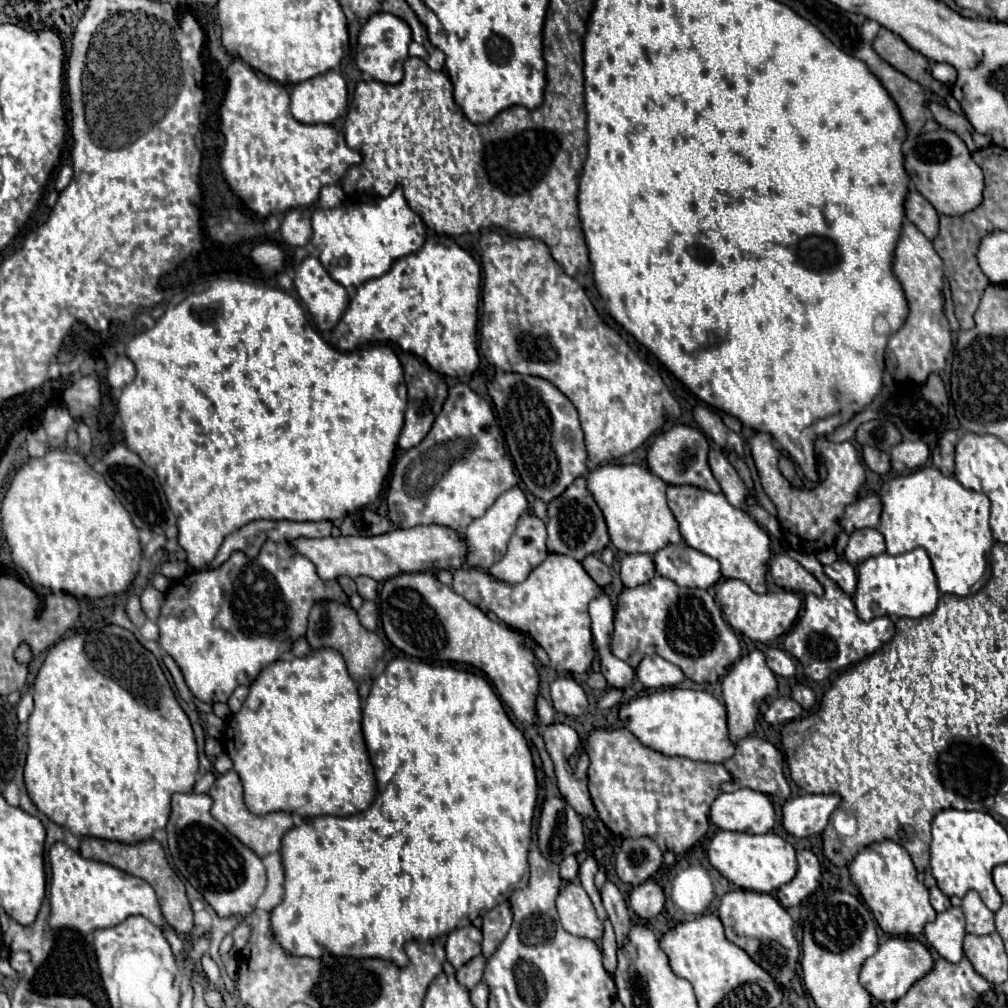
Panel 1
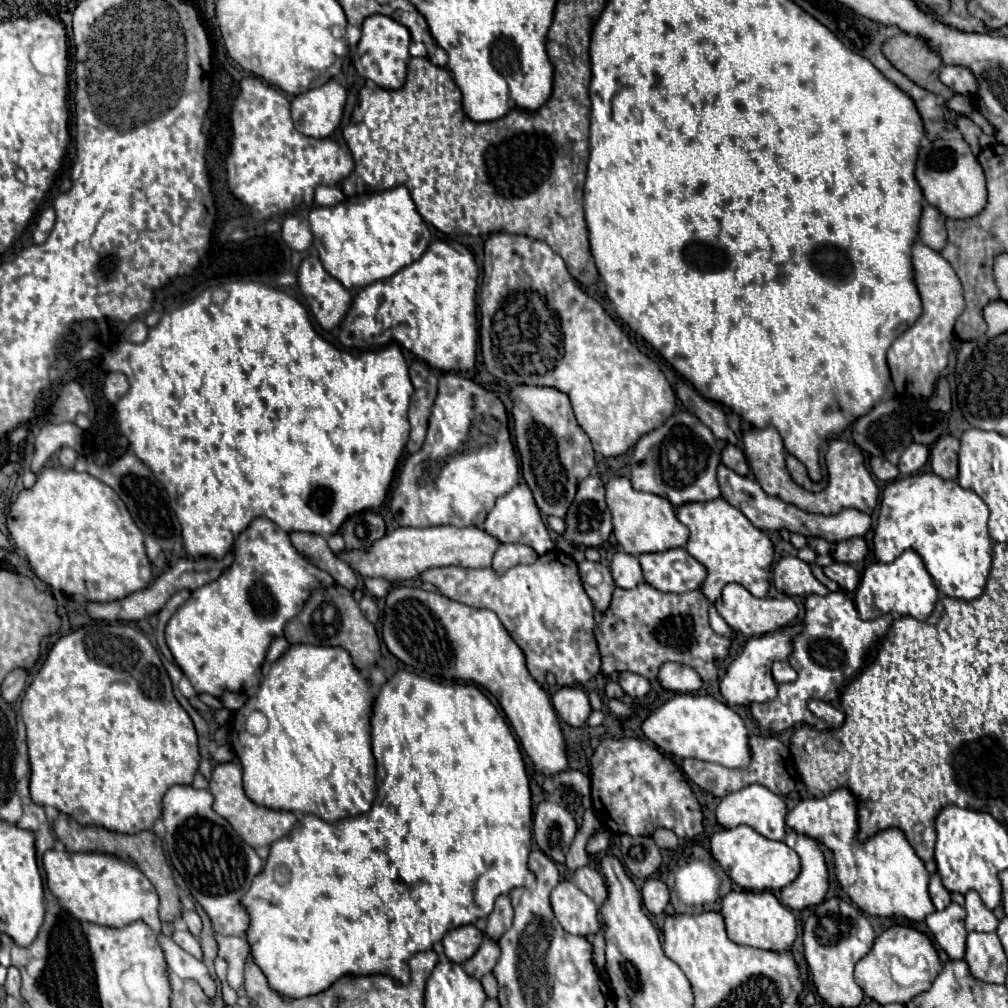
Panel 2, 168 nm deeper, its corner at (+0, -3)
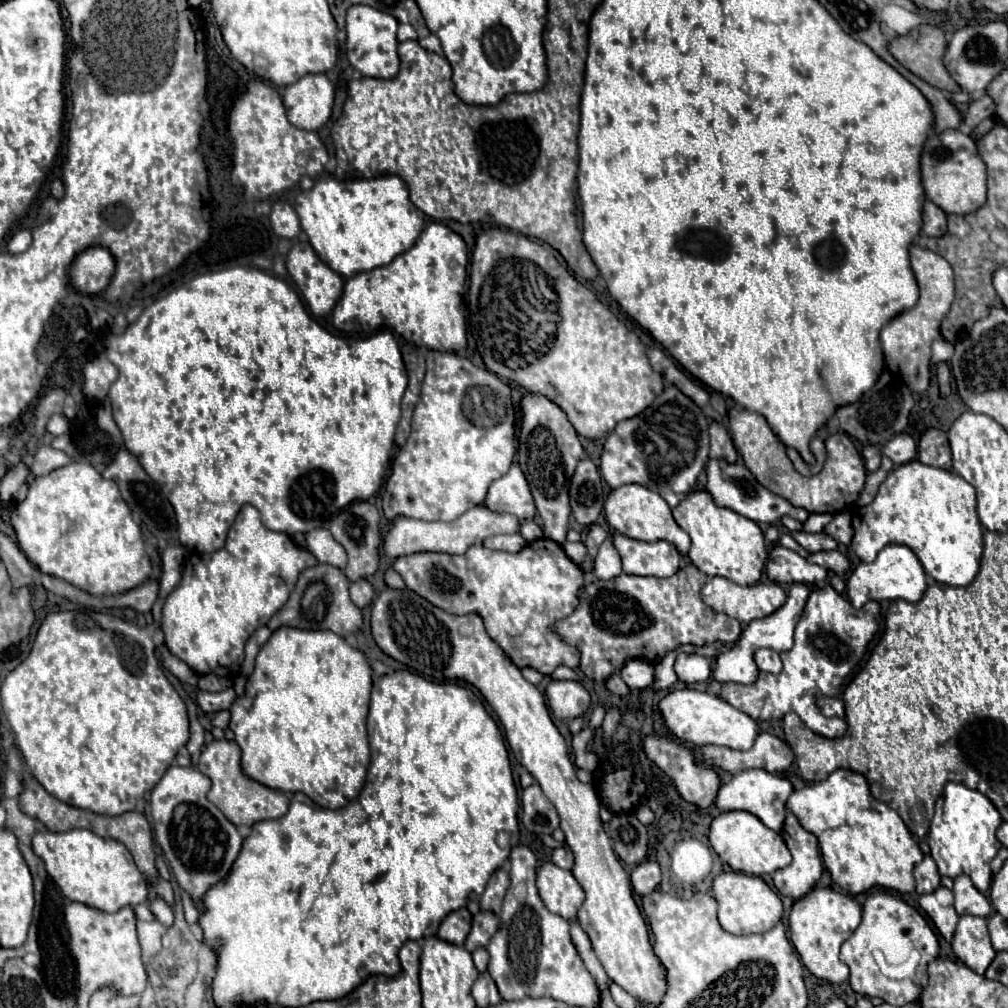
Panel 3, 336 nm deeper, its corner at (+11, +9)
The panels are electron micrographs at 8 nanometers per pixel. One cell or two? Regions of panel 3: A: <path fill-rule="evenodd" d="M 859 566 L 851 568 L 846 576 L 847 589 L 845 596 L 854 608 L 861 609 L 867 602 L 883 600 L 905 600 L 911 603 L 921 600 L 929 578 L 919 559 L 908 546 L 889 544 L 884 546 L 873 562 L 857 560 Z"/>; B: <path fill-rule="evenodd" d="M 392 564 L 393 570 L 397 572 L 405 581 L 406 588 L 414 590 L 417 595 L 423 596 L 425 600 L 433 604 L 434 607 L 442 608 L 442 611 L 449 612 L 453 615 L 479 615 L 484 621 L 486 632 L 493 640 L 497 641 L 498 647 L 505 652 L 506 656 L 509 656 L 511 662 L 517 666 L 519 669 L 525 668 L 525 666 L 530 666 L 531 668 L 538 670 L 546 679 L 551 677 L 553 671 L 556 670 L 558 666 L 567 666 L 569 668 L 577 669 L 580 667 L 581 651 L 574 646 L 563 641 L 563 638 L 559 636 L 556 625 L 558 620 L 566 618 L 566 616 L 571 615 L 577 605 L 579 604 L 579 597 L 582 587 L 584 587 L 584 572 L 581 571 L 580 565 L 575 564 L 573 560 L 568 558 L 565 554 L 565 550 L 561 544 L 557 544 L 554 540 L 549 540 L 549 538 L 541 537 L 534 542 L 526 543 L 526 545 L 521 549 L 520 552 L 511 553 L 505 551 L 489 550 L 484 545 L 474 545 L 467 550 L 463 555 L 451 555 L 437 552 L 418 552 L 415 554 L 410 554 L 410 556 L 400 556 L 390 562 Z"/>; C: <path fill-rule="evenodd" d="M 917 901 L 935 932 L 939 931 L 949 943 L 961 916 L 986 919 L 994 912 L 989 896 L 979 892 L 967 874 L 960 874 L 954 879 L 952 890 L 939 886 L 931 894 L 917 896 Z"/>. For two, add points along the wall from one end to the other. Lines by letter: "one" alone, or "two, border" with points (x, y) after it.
A: one
B: one
C: two, border (952, 890), (953, 907), (959, 917)

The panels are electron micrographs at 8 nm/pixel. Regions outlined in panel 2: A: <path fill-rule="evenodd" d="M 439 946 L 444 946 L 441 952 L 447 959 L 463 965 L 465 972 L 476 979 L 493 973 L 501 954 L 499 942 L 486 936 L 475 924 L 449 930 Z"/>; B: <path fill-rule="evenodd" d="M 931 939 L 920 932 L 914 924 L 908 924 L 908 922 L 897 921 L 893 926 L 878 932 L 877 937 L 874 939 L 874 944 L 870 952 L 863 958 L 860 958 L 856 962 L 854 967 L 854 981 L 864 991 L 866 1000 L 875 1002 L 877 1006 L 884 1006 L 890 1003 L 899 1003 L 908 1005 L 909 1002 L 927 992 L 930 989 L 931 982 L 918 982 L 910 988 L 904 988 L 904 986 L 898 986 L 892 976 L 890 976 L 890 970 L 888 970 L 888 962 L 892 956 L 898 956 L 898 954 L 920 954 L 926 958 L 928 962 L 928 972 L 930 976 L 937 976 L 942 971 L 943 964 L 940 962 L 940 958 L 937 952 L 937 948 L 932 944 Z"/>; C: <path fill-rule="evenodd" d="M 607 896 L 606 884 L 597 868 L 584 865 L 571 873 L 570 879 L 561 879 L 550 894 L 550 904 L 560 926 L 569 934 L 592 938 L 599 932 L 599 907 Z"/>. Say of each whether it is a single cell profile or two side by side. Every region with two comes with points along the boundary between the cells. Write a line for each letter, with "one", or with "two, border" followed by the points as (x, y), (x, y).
A: two, border (484, 934), (477, 949), (463, 964)
B: one
C: two, border (570, 878), (584, 892), (598, 907)

